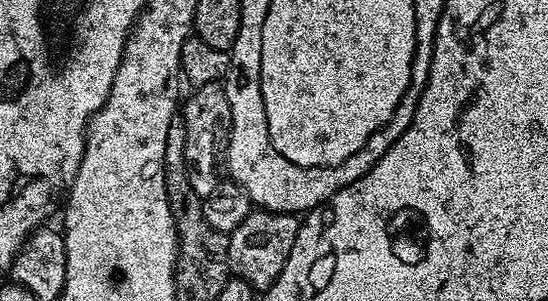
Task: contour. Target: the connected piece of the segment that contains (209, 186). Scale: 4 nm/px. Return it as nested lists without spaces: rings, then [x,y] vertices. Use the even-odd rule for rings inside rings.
[[[223,83],[204,84],[189,91],[188,101],[182,104],[182,119],[186,126],[186,178],[194,186],[194,194],[204,197],[214,191],[226,172],[228,162],[228,139],[232,133],[230,102],[226,98]]]

